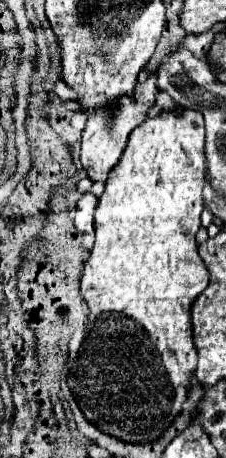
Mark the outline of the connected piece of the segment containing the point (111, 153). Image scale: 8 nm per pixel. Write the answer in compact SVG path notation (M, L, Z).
M153 73L151 77L147 77L143 83L137 83L135 89L135 99L131 97L121 97L117 107L111 111L95 111L89 115L87 127L83 131L83 145L81 145L81 165L87 171L87 177L93 183L105 183L109 177L109 171L119 163L127 139L131 135L131 131L143 121L147 119L149 109L155 105L155 95L159 93L157 85L155 85L157 75Z

